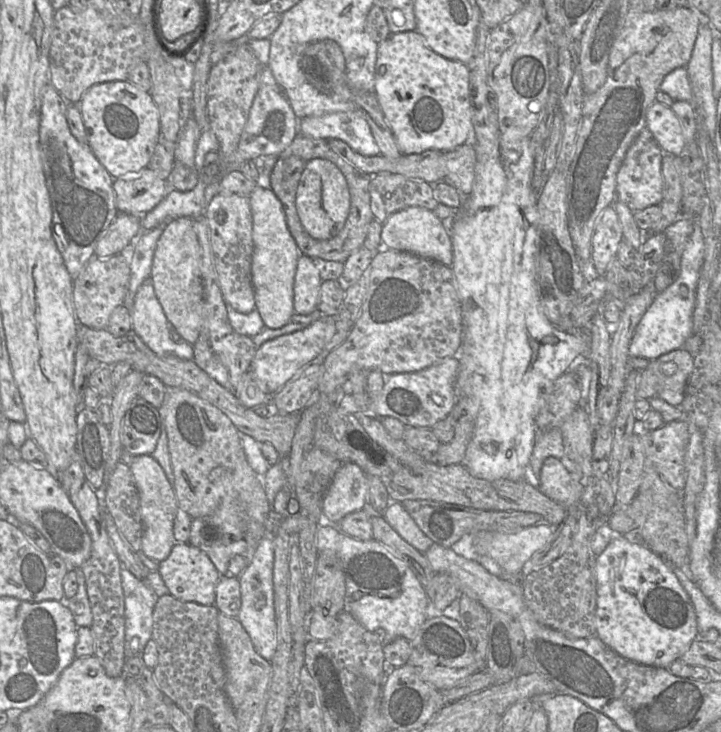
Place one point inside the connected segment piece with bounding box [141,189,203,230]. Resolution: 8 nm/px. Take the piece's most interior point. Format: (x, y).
(175, 204)

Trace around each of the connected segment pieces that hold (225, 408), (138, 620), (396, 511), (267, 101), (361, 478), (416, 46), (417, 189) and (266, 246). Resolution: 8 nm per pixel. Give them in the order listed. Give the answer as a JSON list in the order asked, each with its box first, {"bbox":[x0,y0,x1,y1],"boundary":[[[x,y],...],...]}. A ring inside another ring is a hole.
[{"bbox":[77,324,300,456],"boundary":[[[78,324],[77,339],[79,344],[86,346],[90,358],[97,359],[103,366],[111,367],[120,361],[126,361],[132,369],[157,377],[166,387],[187,390],[221,410],[239,433],[251,436],[258,442],[269,442],[280,456],[289,456],[295,430],[300,421],[300,413],[276,413],[269,417],[261,417],[254,412],[254,409],[245,407],[233,392],[211,378],[194,360],[181,359],[176,355],[157,355],[133,330],[125,336],[117,337],[108,329],[92,329]]]},{"bbox":[121,552,169,659],"boundary":[[[136,552],[141,562],[150,571],[143,580],[136,578],[130,571],[121,565],[121,582],[124,595],[125,642],[124,654],[128,659],[141,656],[147,642],[152,639],[153,610],[159,597],[169,594],[161,575],[158,572],[158,562],[146,557],[143,552]]]},{"bbox":[382,502,434,553],"boundary":[[[391,502],[382,516],[407,543],[418,551],[425,553],[434,543],[421,531],[401,503]]]},{"bbox":[229,66,298,171],"boundary":[[[264,66],[257,94],[237,149],[229,159],[229,171],[238,169],[248,160],[263,155],[280,155],[294,140],[298,131],[298,118],[289,101],[282,94],[269,66]]]},{"bbox":[322,463,367,525],"boundary":[[[344,463],[335,473],[322,501],[323,519],[337,525],[346,515],[366,507],[367,476],[353,464]]]},{"bbox":[374,32,473,155],"boundary":[[[419,32],[393,33],[378,45],[374,93],[400,155],[420,154],[427,150],[447,152],[465,143],[473,143],[469,68],[462,62],[446,59],[432,51]]]},{"bbox":[369,173,439,224],"boundary":[[[379,173],[372,176],[369,192],[374,219],[382,224],[399,210],[423,207],[433,211],[439,204],[433,185],[400,174]]]},{"bbox":[249,186,301,328],"boundary":[[[256,186],[249,196],[252,214],[253,254],[251,281],[255,306],[265,327],[281,328],[288,324],[294,312],[293,285],[297,260],[301,252],[286,223],[280,200],[270,188]]]}]

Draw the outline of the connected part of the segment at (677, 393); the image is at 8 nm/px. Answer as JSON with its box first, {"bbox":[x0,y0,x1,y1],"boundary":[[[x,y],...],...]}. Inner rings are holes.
{"bbox":[635,348,694,407],"boundary":[[[681,348],[650,360],[646,369],[638,374],[638,383],[635,393],[636,399],[660,398],[668,404],[679,407],[685,395],[688,379],[693,370],[694,355]]]}

